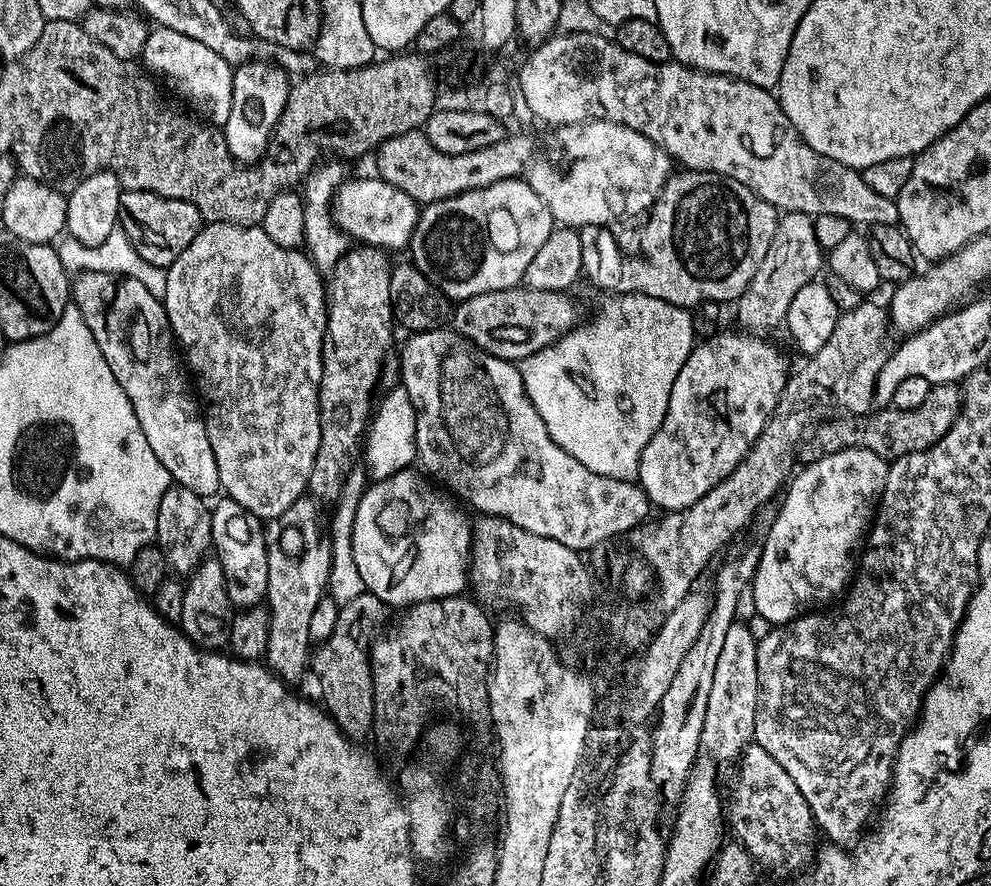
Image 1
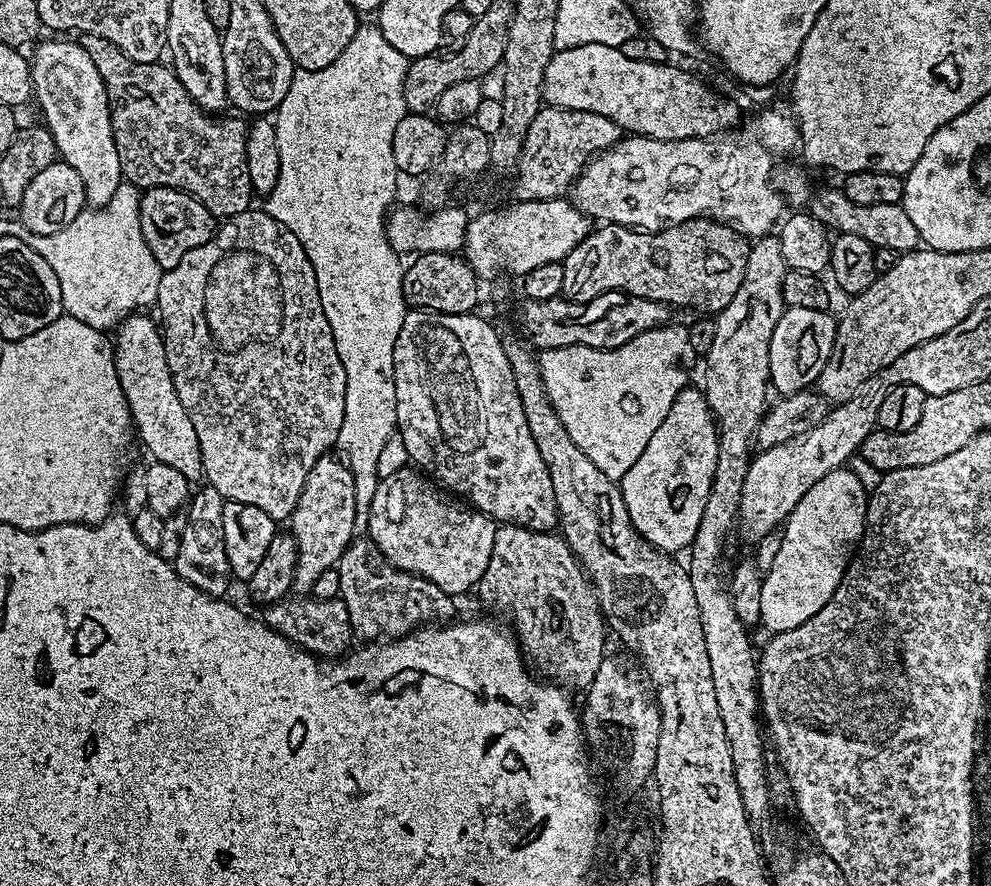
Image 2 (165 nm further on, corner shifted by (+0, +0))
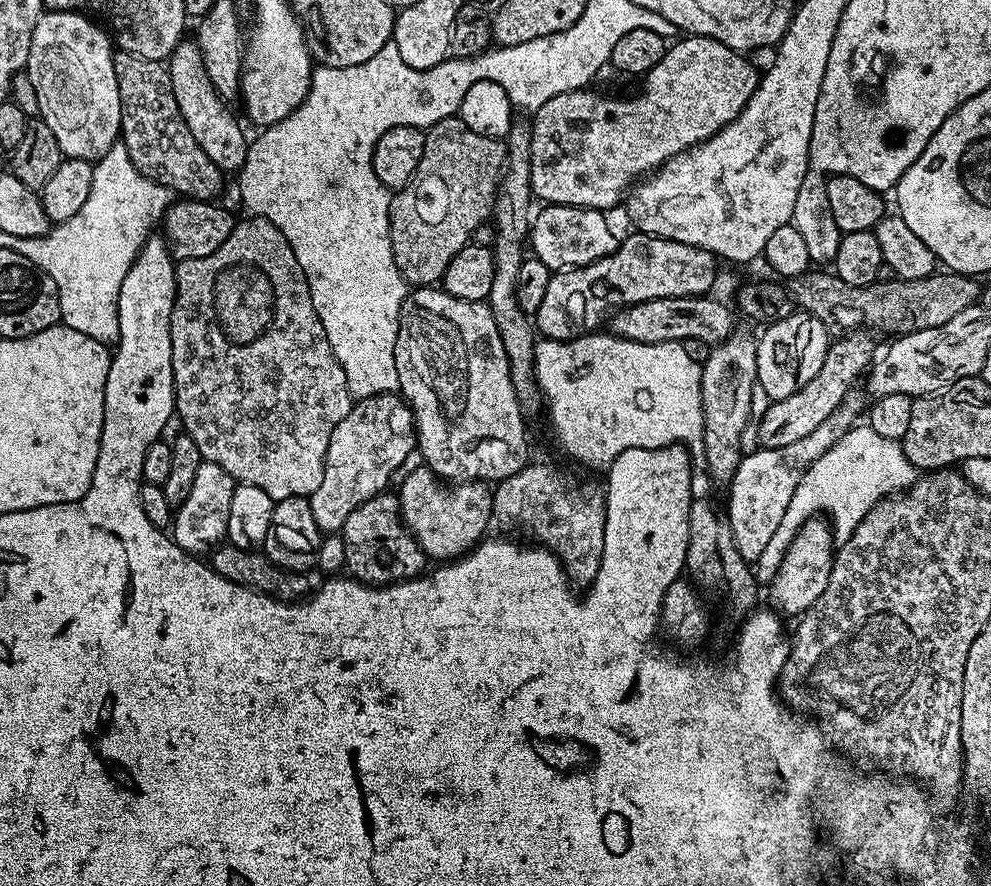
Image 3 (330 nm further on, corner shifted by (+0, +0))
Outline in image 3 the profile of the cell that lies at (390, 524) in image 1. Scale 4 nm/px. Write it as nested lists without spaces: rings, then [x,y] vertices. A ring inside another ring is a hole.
[[[418,466],[406,482],[398,485],[400,498],[400,518],[408,528],[408,532],[422,546],[425,556],[436,562],[451,562],[472,551],[481,540],[485,539],[488,523],[492,524],[492,494],[493,489],[487,483],[479,480],[463,482],[445,482],[431,468]]]

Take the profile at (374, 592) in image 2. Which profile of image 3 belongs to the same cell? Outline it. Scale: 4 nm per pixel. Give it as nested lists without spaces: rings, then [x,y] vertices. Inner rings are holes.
[[[385,490],[380,495],[362,502],[362,506],[358,506],[358,510],[354,510],[350,518],[346,518],[342,529],[345,540],[344,567],[347,575],[351,579],[359,580],[361,584],[387,586],[402,580],[414,580],[418,576],[425,575],[430,564],[429,557],[425,556],[422,546],[418,546],[418,542],[410,535],[408,528],[400,518],[399,495],[392,493],[391,496],[390,493],[391,491]]]

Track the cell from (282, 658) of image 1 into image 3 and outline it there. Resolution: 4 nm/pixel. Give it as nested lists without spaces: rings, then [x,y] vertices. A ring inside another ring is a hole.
[[[380,392],[365,400],[356,400],[350,414],[334,426],[334,434],[330,434],[330,446],[326,450],[326,462],[322,470],[322,482],[318,490],[308,497],[310,510],[314,510],[314,522],[318,522],[321,533],[339,533],[343,529],[346,518],[362,506],[370,498],[380,495],[392,484],[392,475],[406,458],[413,455],[416,448],[416,420],[412,417],[412,408],[404,401],[404,397],[394,392]]]

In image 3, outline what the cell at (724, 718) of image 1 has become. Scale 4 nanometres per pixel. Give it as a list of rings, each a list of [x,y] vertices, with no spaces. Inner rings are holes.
[[[849,392],[846,399],[836,407],[834,414],[830,414],[830,418],[826,418],[826,422],[819,424],[812,433],[806,434],[806,438],[790,442],[790,446],[757,447],[756,452],[750,453],[749,456],[748,453],[741,455],[738,470],[732,483],[726,488],[726,517],[733,532],[733,545],[737,547],[744,560],[755,562],[762,558],[762,550],[773,544],[779,537],[776,535],[785,527],[790,498],[794,498],[794,490],[798,490],[802,474],[814,462],[818,462],[818,458],[822,458],[822,454],[826,454],[826,450],[830,450],[830,446],[834,446],[834,442],[838,442],[838,438],[842,438],[842,434],[850,431],[861,419],[866,408],[866,400],[863,395],[860,397],[858,392]]]

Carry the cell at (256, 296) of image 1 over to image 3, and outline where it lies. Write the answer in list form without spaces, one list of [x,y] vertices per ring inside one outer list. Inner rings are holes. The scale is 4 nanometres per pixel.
[[[260,216],[244,218],[241,224],[240,221],[233,223],[230,238],[226,238],[226,242],[222,242],[222,246],[218,246],[218,250],[214,250],[214,254],[210,254],[206,258],[181,260],[177,263],[176,301],[174,302],[174,314],[170,314],[170,342],[172,343],[172,365],[174,366],[174,386],[176,387],[175,415],[178,417],[178,420],[180,416],[181,422],[184,423],[183,431],[190,438],[194,438],[194,443],[198,445],[201,461],[209,460],[218,466],[222,466],[222,470],[226,470],[226,474],[230,474],[237,484],[249,484],[250,486],[258,486],[258,490],[266,490],[266,494],[270,494],[273,502],[285,500],[286,498],[294,498],[295,496],[312,496],[314,490],[318,490],[318,485],[322,482],[322,470],[326,462],[326,450],[330,446],[330,434],[334,434],[334,426],[338,426],[338,422],[342,422],[342,418],[346,418],[346,414],[350,414],[354,397],[350,394],[350,390],[347,389],[346,374],[342,370],[338,358],[334,358],[334,350],[326,338],[326,330],[314,310],[314,302],[310,294],[310,286],[306,282],[306,274],[302,270],[302,266],[298,266],[298,258],[294,258],[294,250],[290,250],[290,242],[286,242],[284,235],[273,224],[266,222]]]

